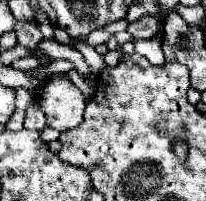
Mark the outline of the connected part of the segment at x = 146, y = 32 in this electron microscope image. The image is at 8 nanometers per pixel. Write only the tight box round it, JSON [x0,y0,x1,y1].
[127,16,159,40]

